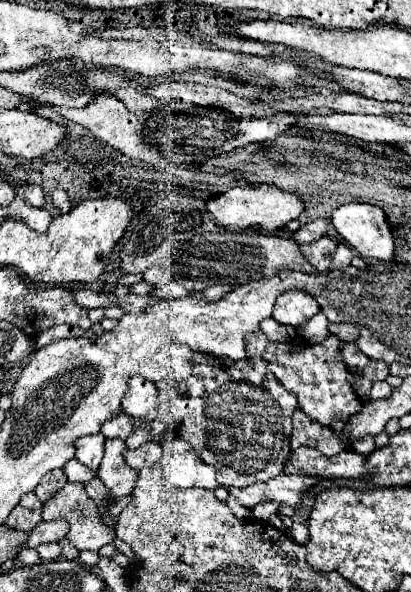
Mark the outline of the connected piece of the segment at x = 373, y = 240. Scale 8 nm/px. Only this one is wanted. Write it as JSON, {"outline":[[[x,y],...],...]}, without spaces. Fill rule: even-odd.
{"outline":[[[353,201],[353,203],[347,203],[347,205],[333,209],[329,219],[331,219],[331,225],[337,229],[339,237],[351,249],[355,249],[361,257],[373,257],[373,259],[381,259],[381,261],[393,259],[395,243],[393,243],[393,235],[391,235],[391,229],[387,225],[387,219],[385,219],[385,213],[381,207],[371,205],[371,203]]]}

